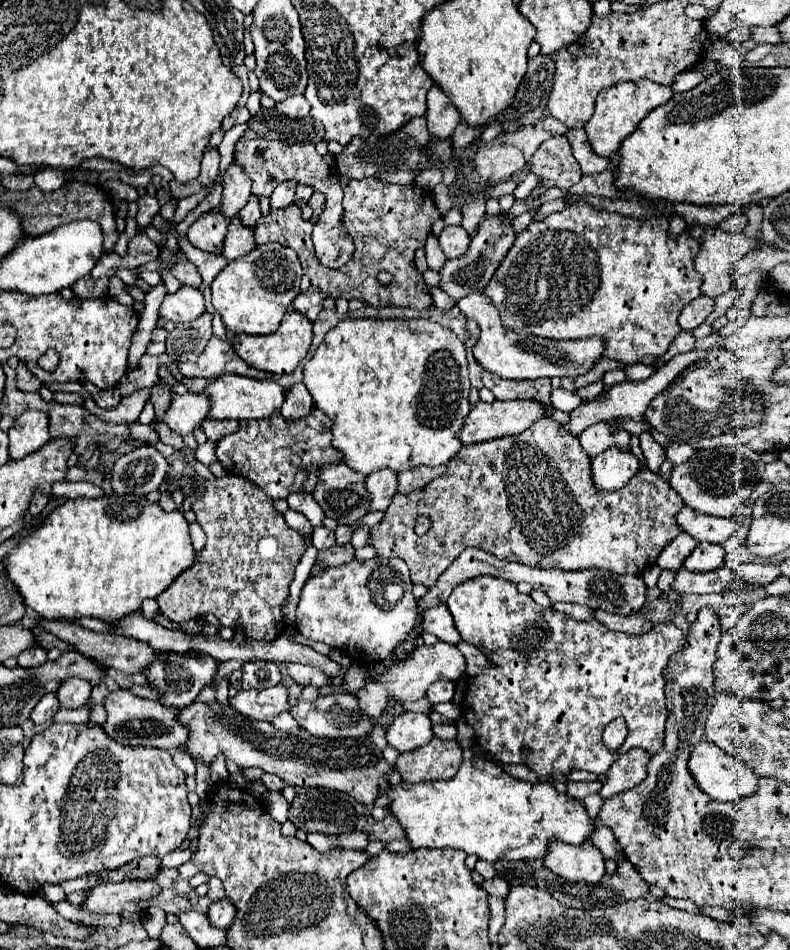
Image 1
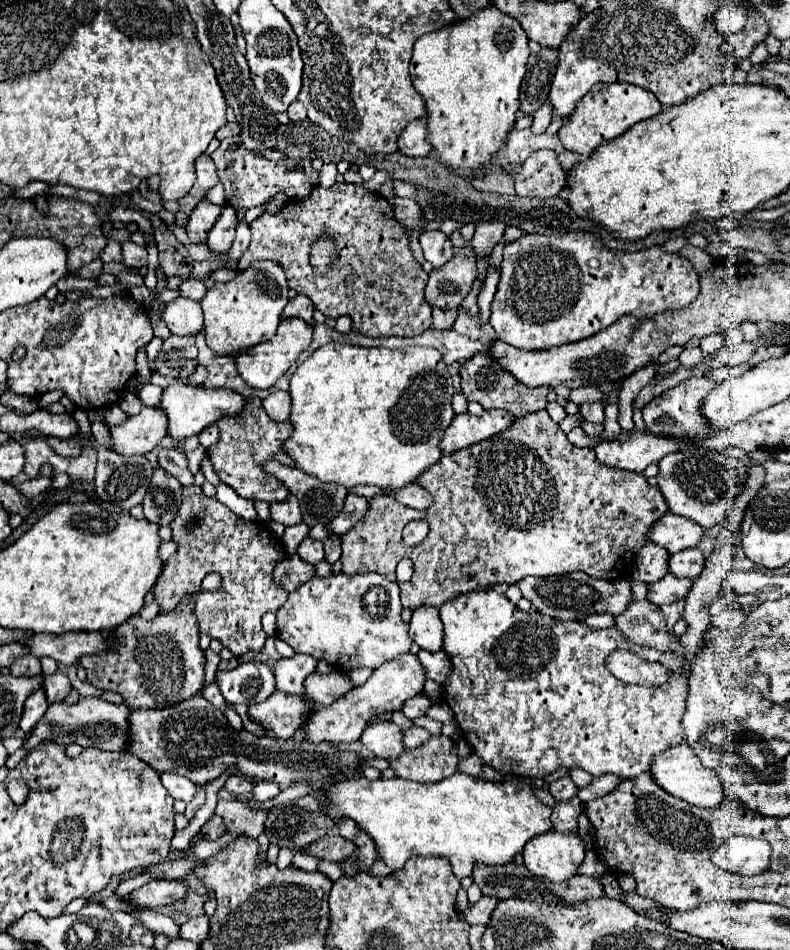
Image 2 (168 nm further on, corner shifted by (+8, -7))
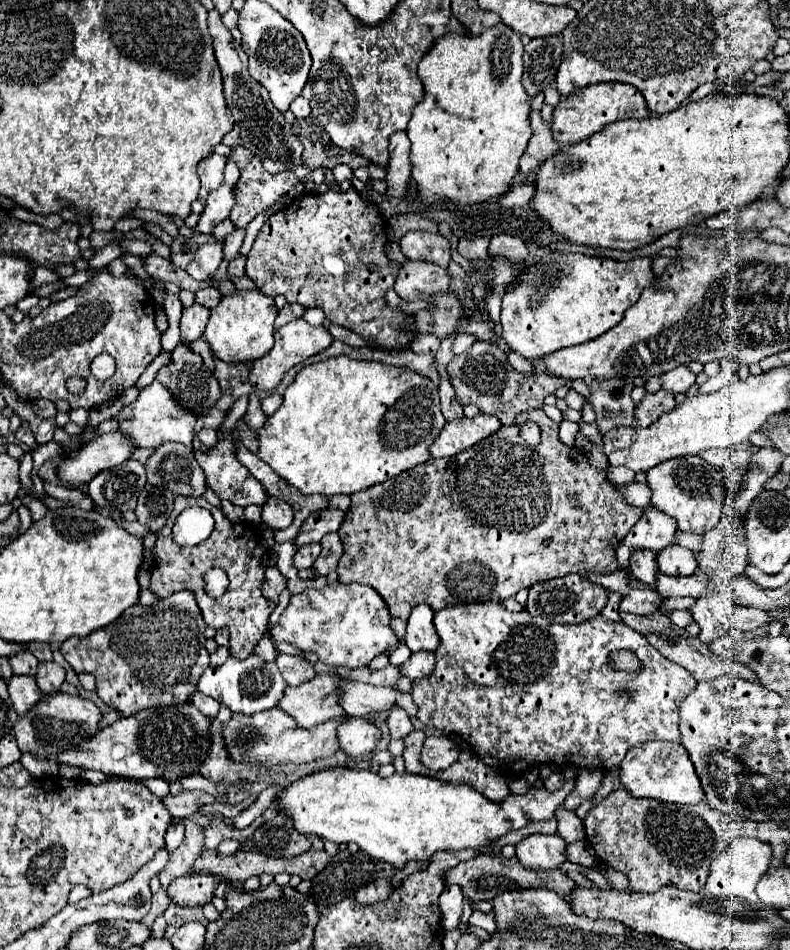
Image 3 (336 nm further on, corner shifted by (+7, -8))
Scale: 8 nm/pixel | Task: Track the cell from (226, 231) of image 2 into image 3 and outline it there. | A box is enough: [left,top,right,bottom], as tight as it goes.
[186,237,224,281]

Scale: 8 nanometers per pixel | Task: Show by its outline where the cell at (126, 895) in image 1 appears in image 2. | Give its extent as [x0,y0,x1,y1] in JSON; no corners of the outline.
[127,880,187,908]

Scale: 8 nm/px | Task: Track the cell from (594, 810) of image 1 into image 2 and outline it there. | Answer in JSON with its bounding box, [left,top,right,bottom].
[551,798,583,832]

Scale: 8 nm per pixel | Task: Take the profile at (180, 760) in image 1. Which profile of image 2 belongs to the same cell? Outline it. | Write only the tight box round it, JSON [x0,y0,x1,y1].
[161,772,197,804]

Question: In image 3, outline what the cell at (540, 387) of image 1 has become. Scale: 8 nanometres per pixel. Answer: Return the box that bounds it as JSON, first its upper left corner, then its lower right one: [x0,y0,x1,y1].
[448,341,566,425]

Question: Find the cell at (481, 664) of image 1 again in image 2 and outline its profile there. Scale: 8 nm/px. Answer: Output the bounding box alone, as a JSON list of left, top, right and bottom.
[417,650,451,684]

